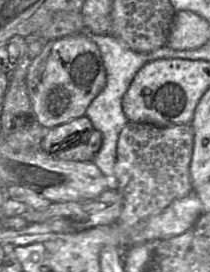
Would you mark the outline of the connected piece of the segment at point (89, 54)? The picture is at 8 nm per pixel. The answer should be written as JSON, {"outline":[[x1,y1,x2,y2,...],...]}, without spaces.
{"outline":[[78,33,46,41,41,53,28,67,25,83,36,117,39,123,48,130,85,115,92,100,106,85,106,72,97,45,86,33]]}

